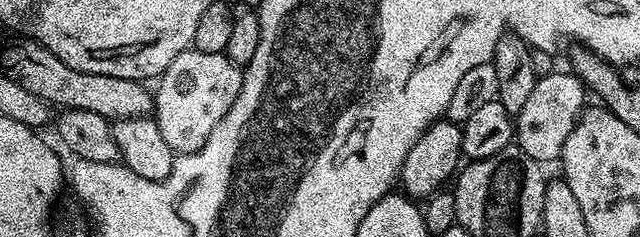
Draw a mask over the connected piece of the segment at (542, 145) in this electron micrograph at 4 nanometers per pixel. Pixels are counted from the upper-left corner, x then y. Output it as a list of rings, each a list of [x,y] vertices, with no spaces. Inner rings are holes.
[[[556,69],[549,76],[538,79],[528,101],[515,116],[516,146],[527,153],[527,157],[542,165],[556,164],[560,160],[563,145],[567,145],[567,136],[571,134],[571,129],[575,129],[577,118],[587,106],[586,86],[577,76],[565,71]]]

